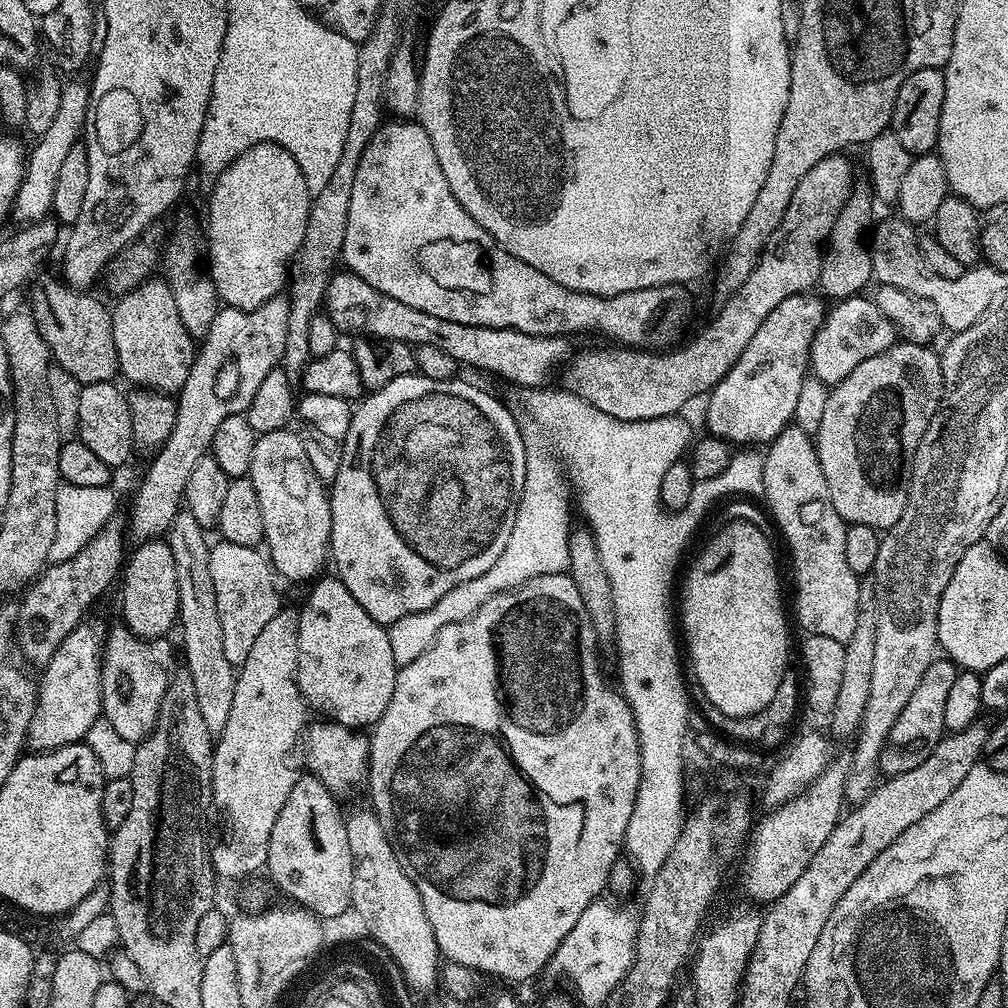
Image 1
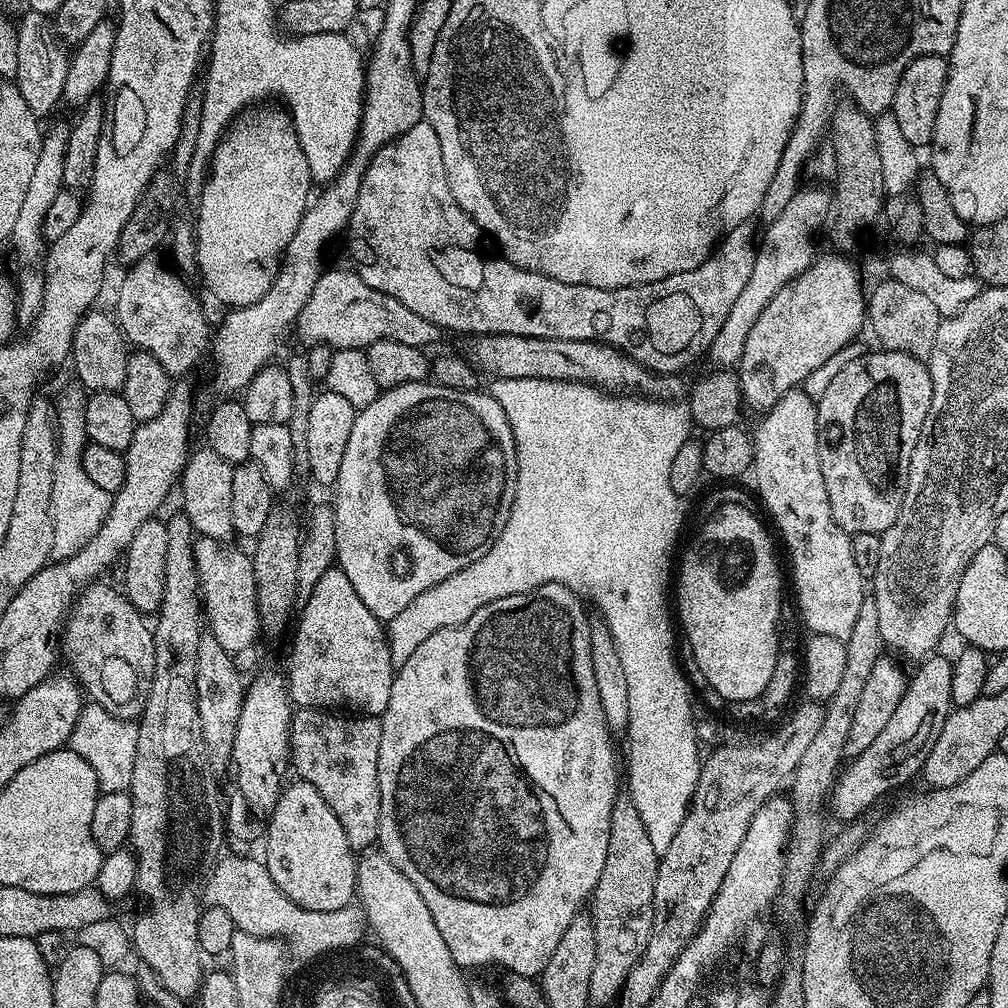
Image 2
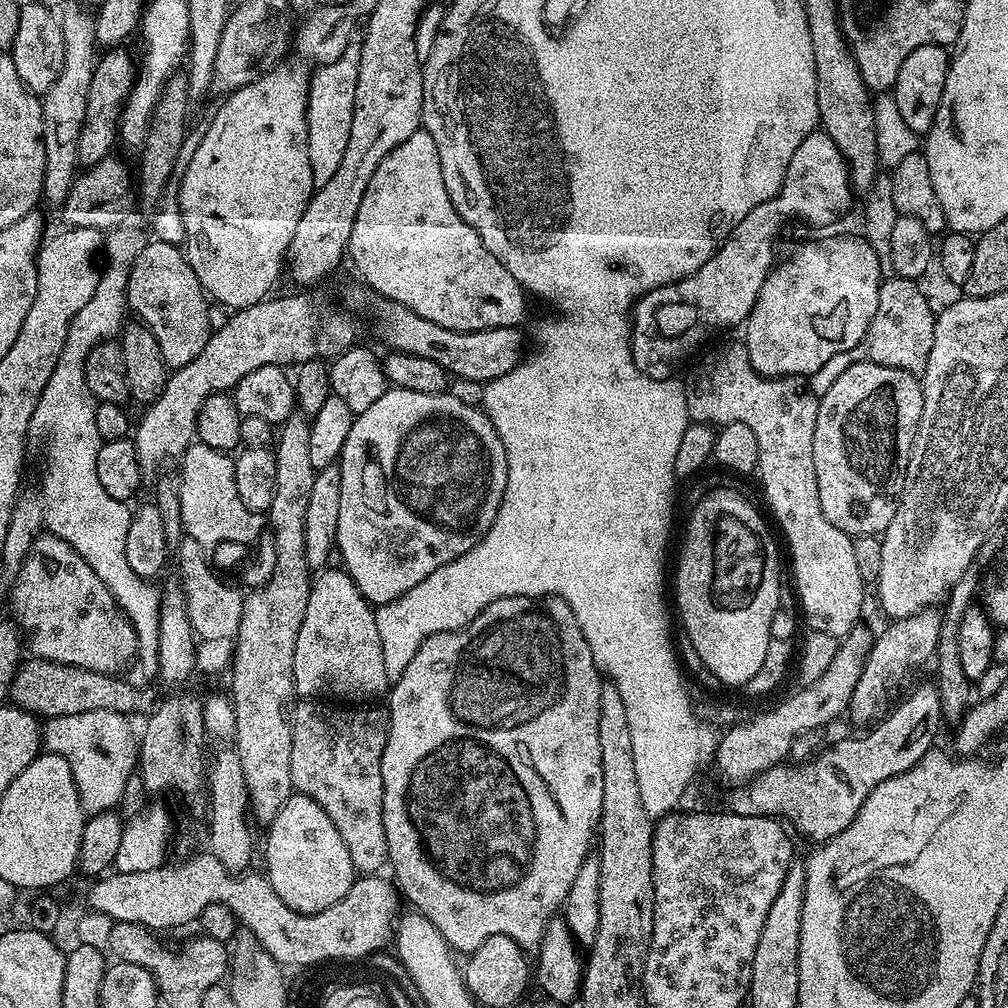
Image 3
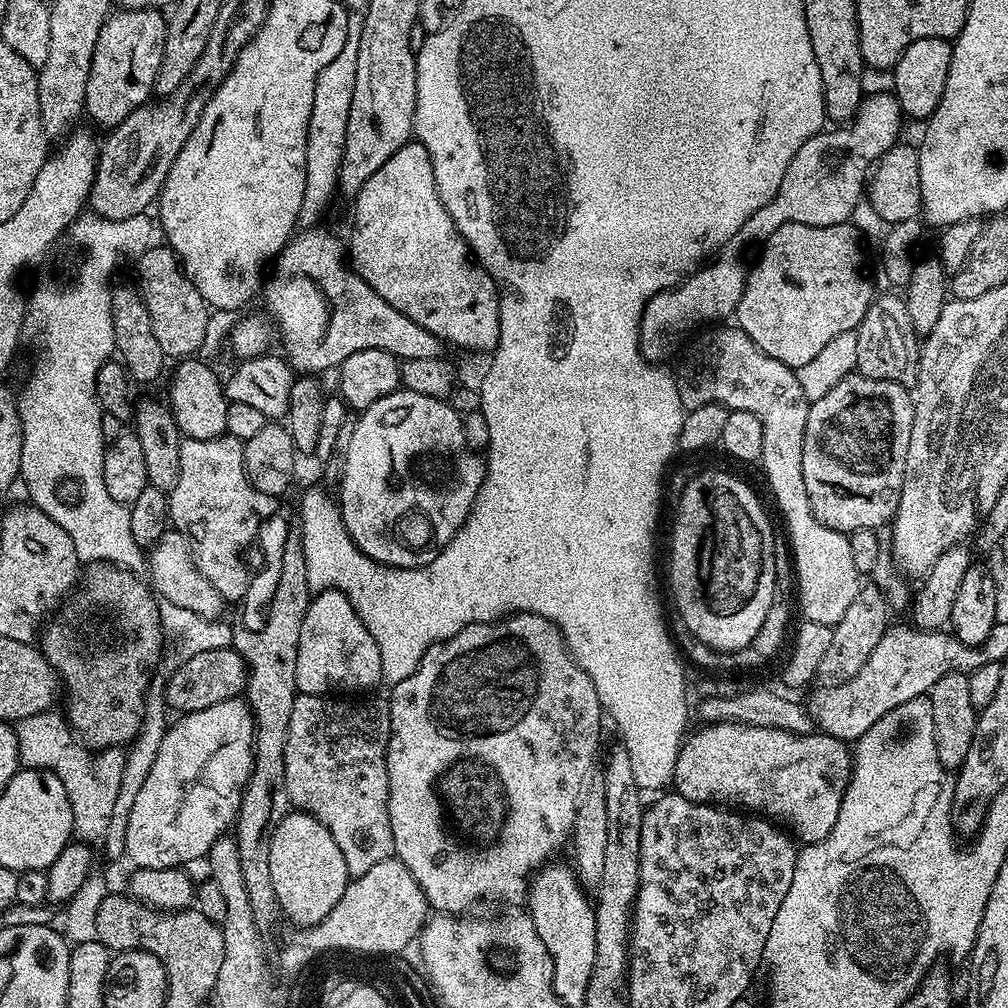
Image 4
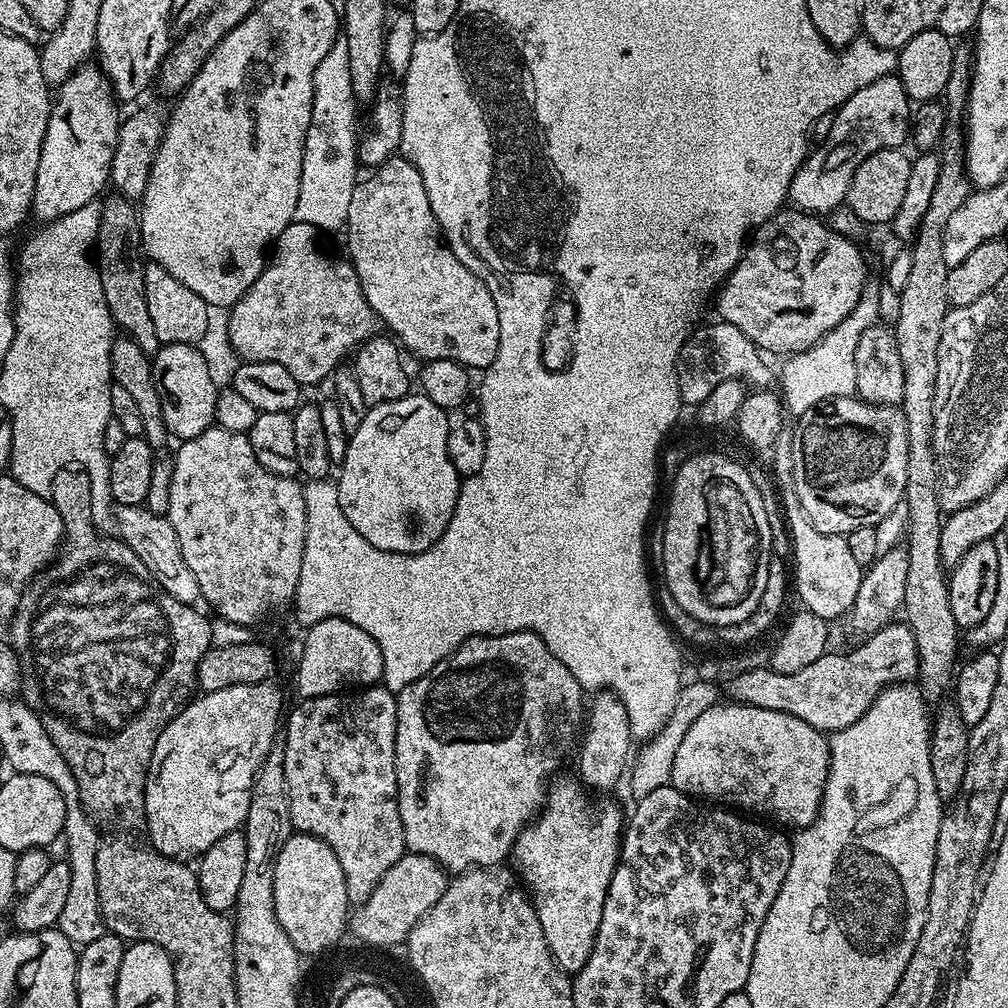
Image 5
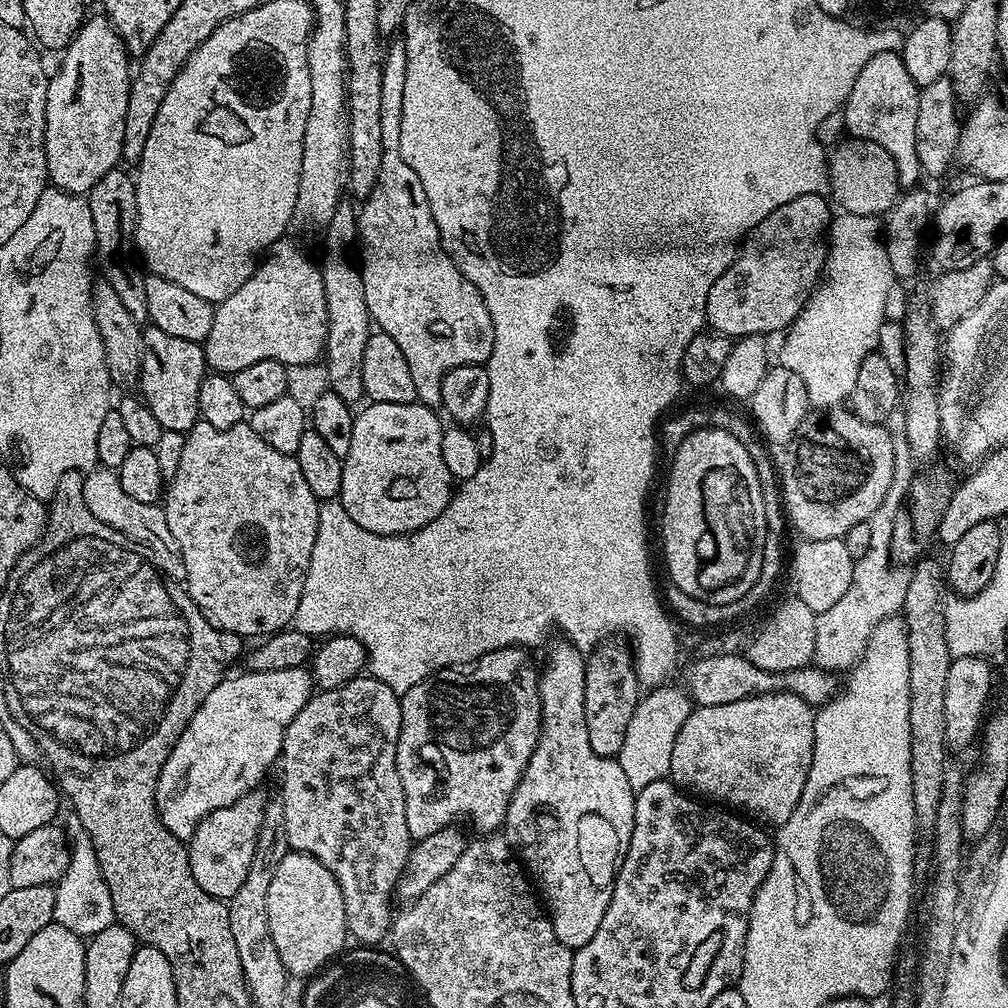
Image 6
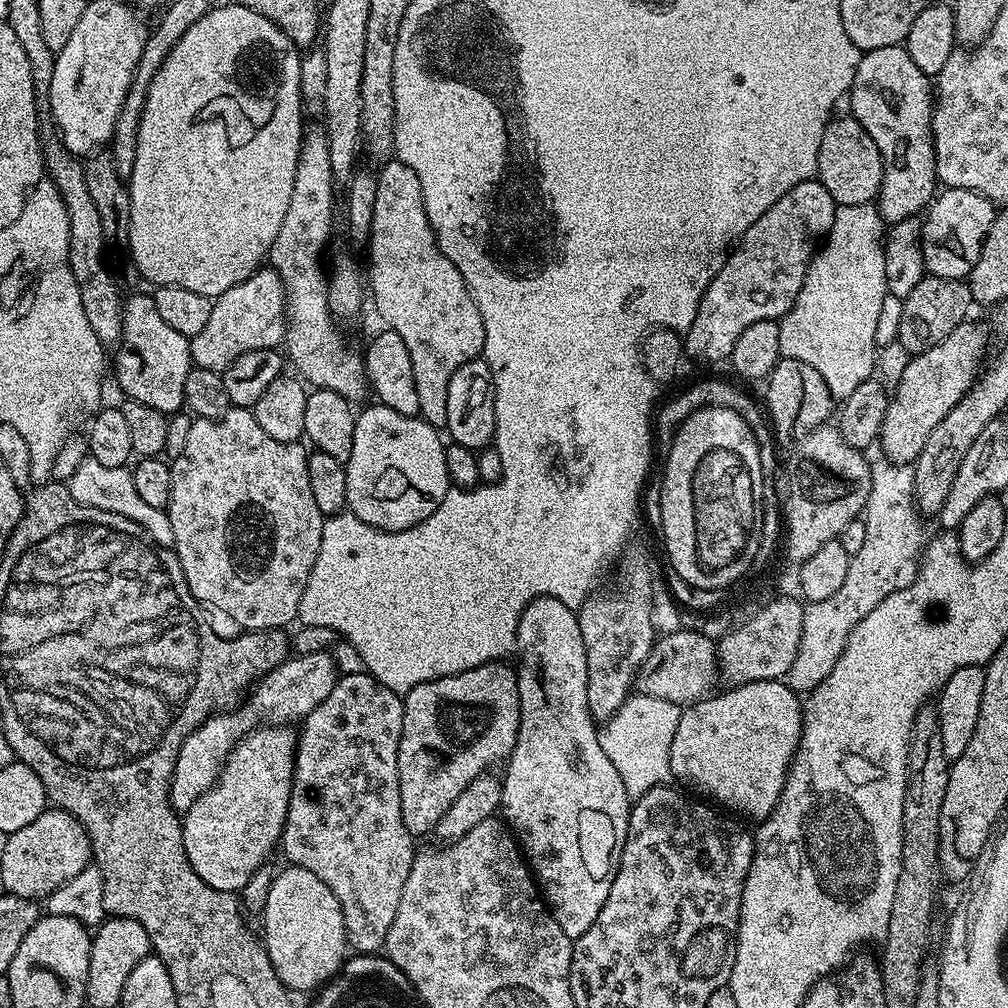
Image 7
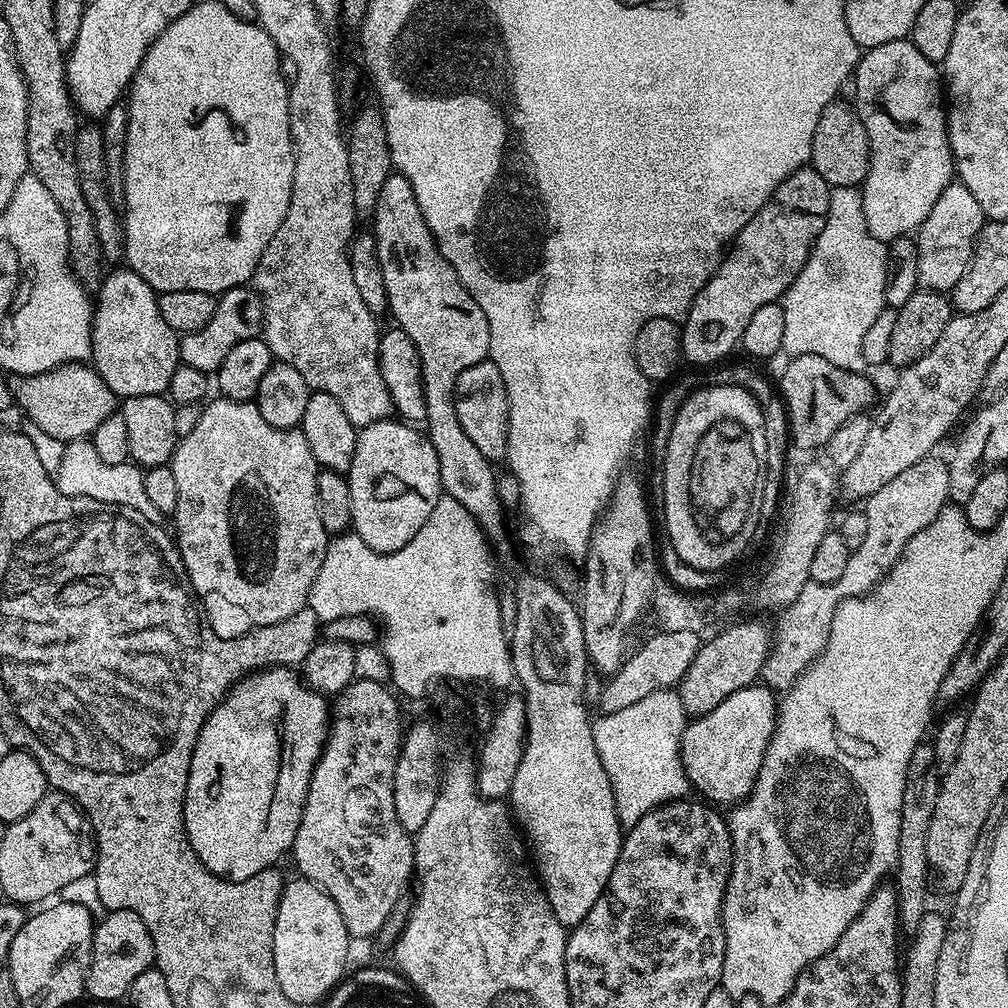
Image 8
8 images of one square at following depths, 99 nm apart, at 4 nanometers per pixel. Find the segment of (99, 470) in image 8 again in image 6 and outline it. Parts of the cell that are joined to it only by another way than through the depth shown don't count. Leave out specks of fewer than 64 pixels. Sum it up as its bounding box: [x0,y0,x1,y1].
[82,466,186,582]

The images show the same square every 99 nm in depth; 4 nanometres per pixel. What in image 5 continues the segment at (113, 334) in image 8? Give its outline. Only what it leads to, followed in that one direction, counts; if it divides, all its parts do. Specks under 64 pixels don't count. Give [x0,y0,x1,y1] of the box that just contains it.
[151,344,218,442]

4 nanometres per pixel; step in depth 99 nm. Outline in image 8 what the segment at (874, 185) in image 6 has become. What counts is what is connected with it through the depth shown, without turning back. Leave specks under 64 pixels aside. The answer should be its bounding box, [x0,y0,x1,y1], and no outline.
[810,98,872,188]

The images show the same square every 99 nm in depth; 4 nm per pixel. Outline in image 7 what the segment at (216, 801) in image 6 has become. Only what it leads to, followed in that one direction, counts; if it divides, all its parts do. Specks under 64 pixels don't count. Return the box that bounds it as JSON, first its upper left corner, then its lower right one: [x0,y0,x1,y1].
[171,651,338,812]

